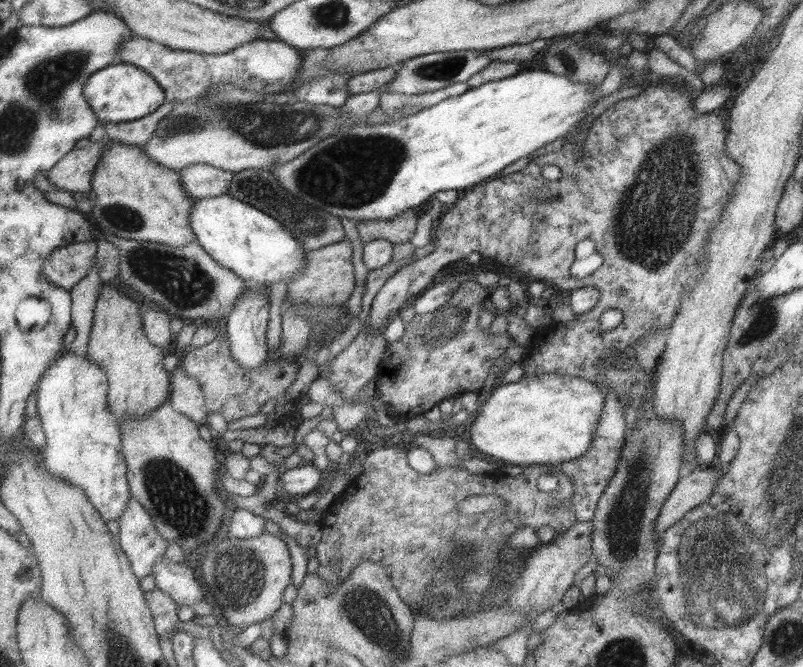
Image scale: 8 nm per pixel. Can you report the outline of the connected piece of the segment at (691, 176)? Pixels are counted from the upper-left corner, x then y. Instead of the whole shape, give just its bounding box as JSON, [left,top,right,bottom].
[366,86,740,522]

